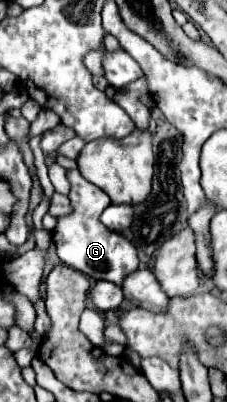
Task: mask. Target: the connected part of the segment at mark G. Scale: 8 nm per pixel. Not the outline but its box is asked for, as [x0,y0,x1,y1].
[53,170,139,284]

